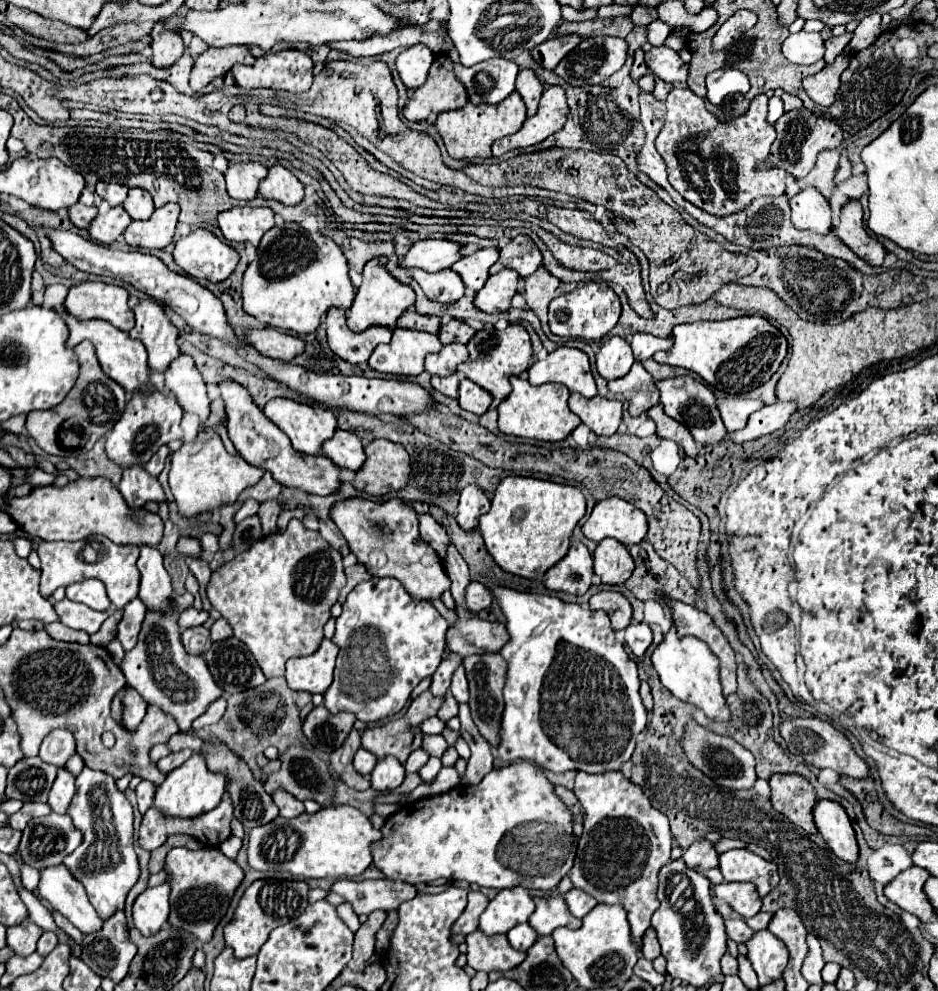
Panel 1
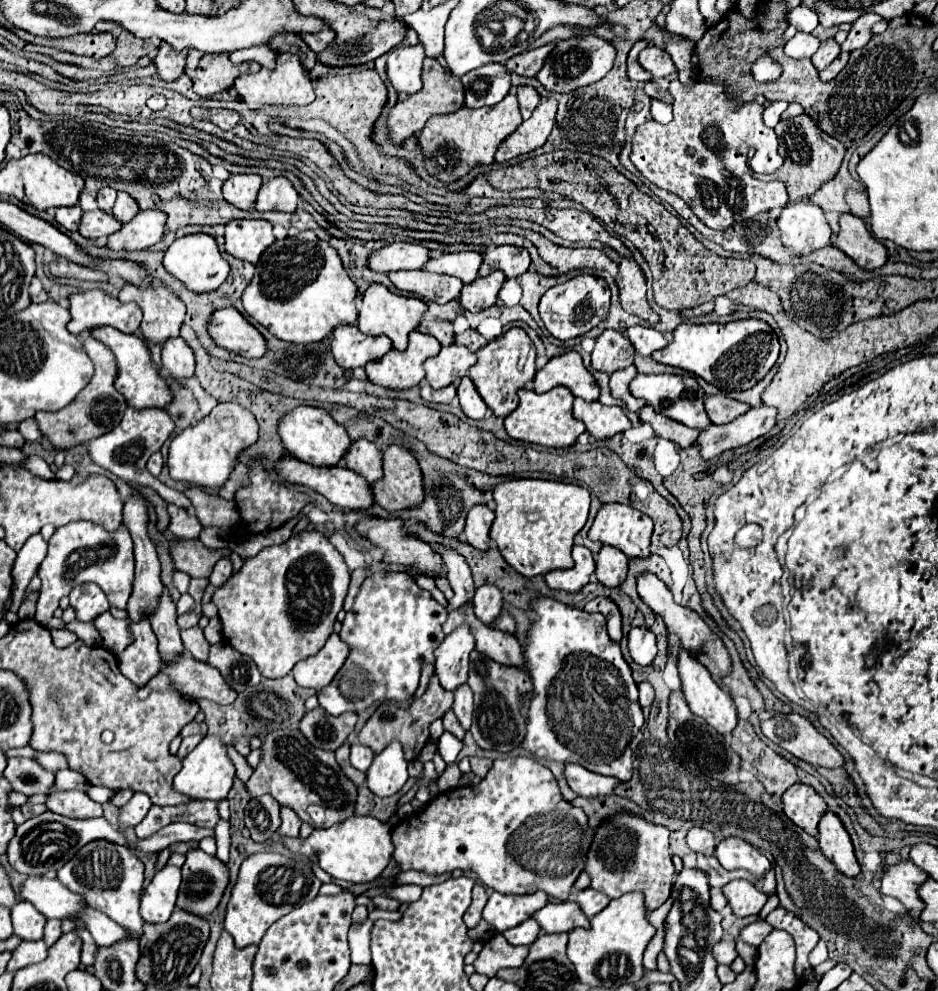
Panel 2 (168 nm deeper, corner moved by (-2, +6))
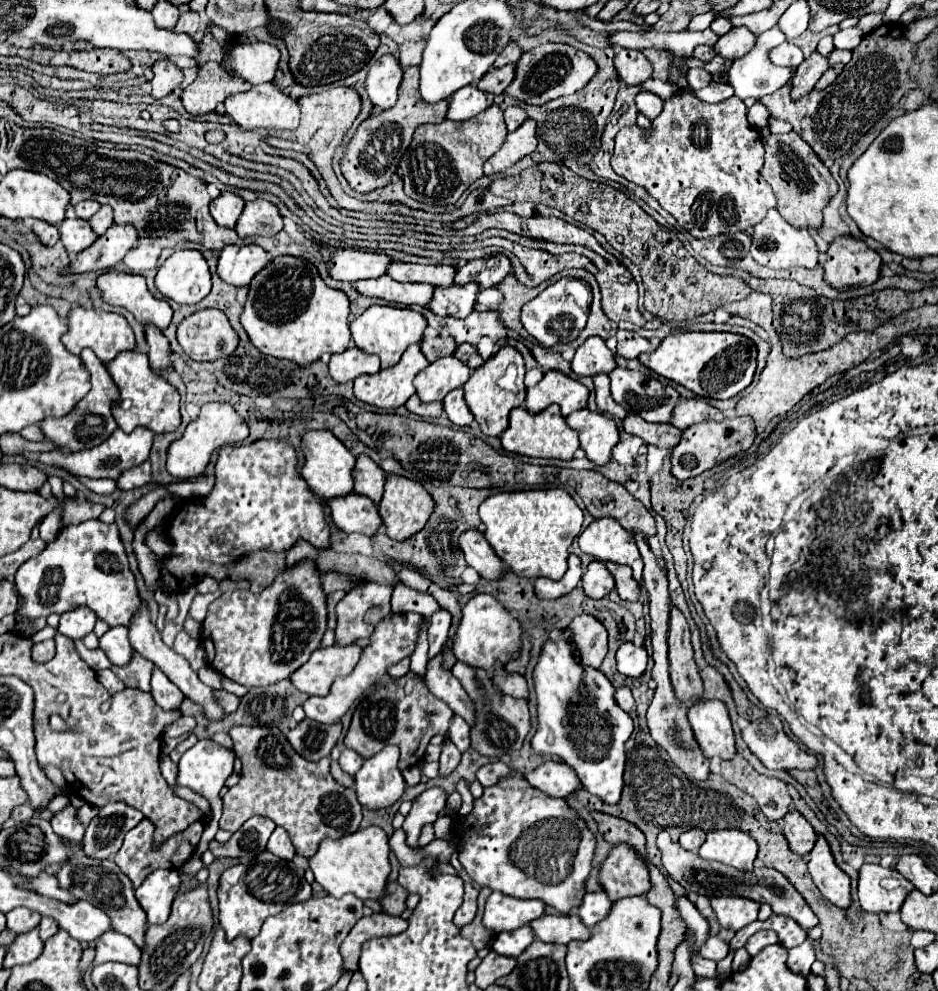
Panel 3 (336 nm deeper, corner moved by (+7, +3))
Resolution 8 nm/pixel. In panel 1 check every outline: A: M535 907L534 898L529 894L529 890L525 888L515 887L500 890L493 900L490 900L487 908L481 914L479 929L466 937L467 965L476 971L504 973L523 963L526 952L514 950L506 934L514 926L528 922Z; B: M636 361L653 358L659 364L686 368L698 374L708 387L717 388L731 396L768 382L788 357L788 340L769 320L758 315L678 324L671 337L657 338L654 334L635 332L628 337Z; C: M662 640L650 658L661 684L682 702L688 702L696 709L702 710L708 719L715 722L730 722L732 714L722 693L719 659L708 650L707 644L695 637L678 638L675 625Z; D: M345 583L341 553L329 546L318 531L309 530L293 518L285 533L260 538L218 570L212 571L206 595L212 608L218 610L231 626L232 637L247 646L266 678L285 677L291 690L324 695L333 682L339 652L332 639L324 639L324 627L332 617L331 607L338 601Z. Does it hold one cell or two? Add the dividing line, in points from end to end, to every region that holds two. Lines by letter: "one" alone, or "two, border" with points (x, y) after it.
A: two, border (479, 929), (488, 935), (505, 934)
B: two, border (670, 337), (672, 346), (669, 349), (657, 351), (652, 357)
C: one
D: two, border (324, 639), (313, 653), (291, 657), (285, 663), (284, 676)

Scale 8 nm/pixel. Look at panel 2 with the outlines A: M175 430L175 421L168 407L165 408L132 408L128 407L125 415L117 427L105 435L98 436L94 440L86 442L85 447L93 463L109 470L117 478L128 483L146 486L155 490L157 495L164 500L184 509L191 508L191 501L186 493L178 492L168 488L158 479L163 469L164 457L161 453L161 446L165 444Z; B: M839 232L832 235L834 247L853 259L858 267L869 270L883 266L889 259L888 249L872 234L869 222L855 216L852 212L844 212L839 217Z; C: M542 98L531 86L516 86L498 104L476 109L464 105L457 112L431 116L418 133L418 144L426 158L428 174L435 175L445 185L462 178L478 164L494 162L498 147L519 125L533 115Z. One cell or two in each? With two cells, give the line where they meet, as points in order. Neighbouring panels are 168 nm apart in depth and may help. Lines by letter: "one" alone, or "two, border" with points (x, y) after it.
A: two, border (159, 451), (153, 453), (145, 464), (145, 467), (157, 477)
B: one
C: two, border (515, 88), (520, 114), (524, 119)

